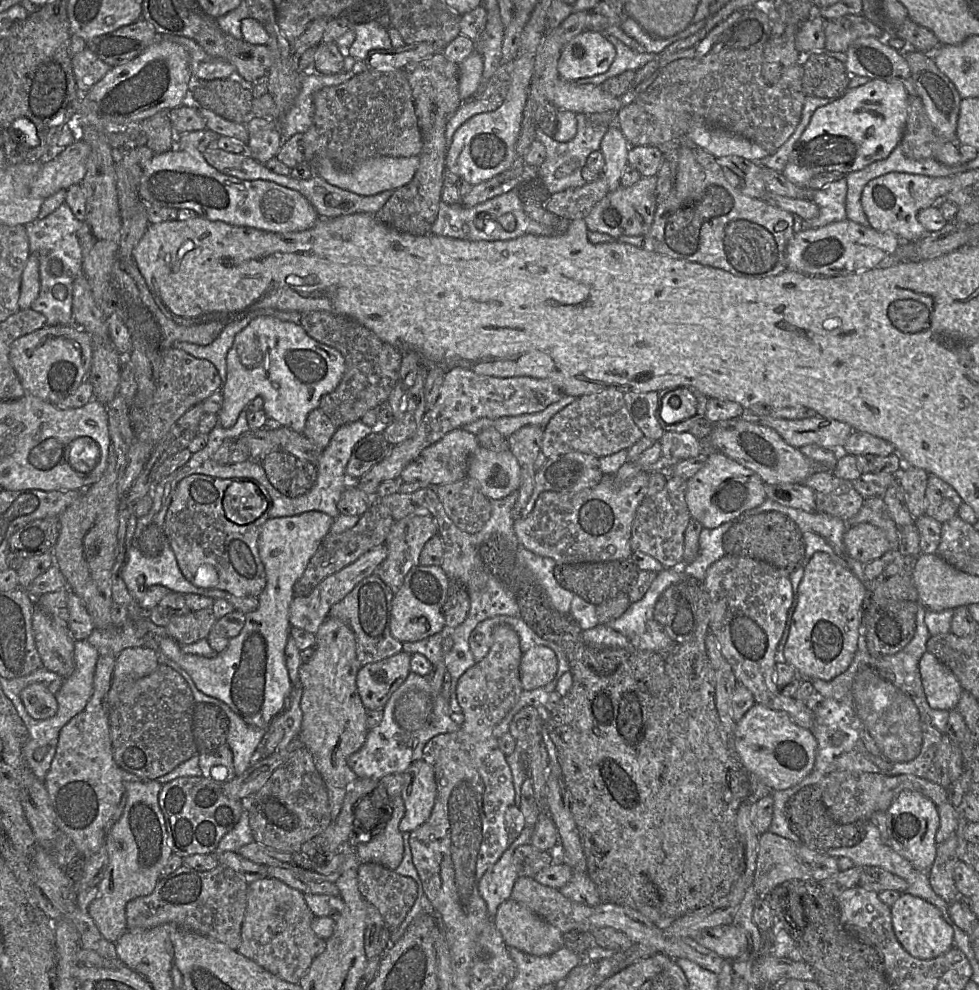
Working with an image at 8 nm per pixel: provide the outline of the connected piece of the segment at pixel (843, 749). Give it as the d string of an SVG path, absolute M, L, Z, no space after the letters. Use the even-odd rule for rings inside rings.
M918 602L914 636L899 652L873 657L861 638L861 648L856 651L850 666L843 673L831 680L806 679L822 696L821 702L812 710L812 733L817 741L815 763L811 772L798 784L785 790L771 790L773 815L768 831L801 844L785 818L785 804L798 790L818 783L834 771L885 776L911 774L925 779L941 738L947 734L949 711L930 707L921 682L919 661L927 651L926 644L931 635L951 632L953 612L954 609L927 610ZM837 730L845 734L839 746L831 742Z

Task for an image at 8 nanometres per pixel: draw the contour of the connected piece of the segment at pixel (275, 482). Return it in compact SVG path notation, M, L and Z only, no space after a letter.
M274 451L260 461L272 486L289 498L307 493L315 484L315 463L299 459L284 451Z

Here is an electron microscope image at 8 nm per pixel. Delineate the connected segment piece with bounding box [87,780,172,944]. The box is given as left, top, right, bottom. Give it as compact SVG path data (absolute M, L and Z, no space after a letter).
M157 780L124 782L126 805L122 816L106 836L108 866L97 885L97 895L89 904L87 914L93 919L102 936L114 944L127 930L127 903L153 892L160 879L160 871L172 854L165 820L159 807L162 786Z

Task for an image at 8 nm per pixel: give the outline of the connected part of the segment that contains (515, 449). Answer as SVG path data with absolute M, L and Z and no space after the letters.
M527 425L507 438L509 449L517 459L521 468L521 485L519 497L513 508L513 515L519 517L527 505L535 486L536 470L534 462L541 451L544 428Z

